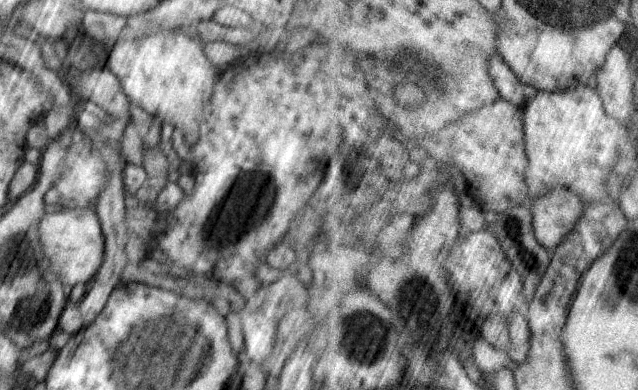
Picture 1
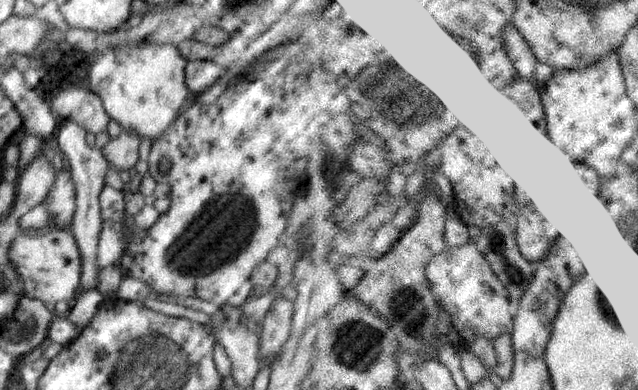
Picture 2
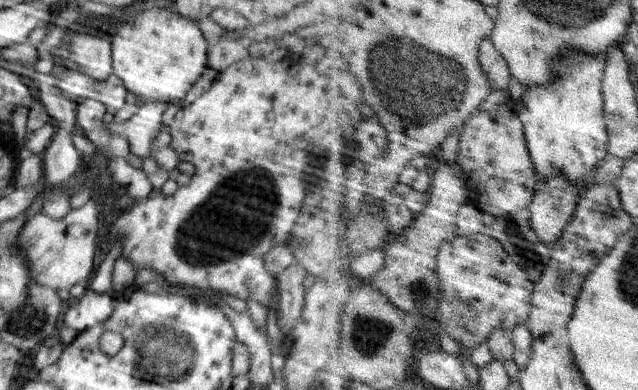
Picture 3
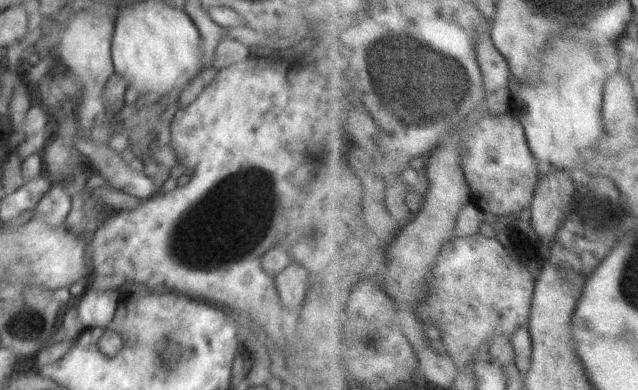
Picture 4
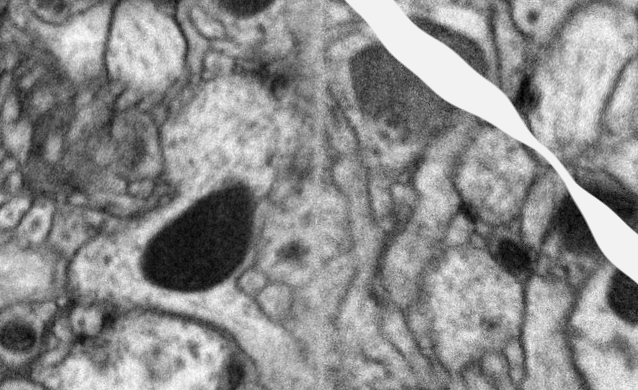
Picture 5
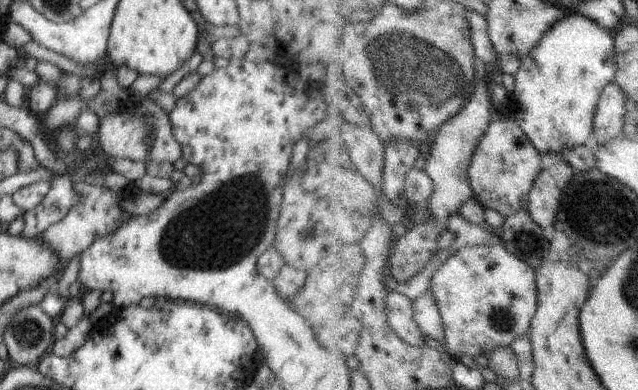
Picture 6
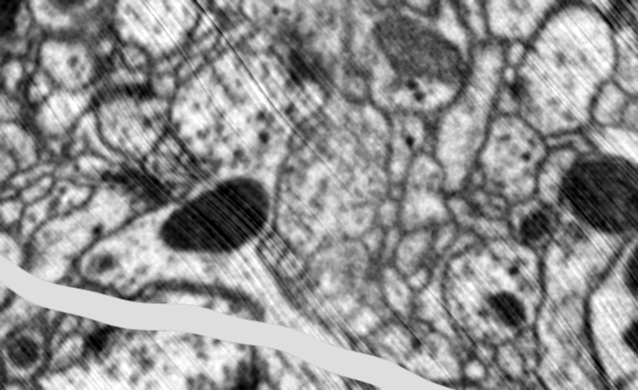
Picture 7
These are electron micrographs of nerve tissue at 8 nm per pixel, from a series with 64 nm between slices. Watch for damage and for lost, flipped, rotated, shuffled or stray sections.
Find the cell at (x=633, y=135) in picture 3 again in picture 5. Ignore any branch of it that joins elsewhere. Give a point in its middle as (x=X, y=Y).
(x=628, y=99)

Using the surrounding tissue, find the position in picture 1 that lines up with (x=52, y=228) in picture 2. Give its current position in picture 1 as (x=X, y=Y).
(x=76, y=204)

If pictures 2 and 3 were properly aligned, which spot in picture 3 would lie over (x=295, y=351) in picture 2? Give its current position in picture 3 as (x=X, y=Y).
(x=308, y=338)

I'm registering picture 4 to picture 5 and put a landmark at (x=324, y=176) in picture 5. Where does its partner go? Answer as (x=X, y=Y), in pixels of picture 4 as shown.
(x=340, y=160)

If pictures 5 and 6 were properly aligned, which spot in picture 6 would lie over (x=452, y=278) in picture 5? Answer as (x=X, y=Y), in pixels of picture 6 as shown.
(x=461, y=270)

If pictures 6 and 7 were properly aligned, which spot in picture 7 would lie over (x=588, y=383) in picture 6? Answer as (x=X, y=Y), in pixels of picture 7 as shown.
(x=590, y=378)

